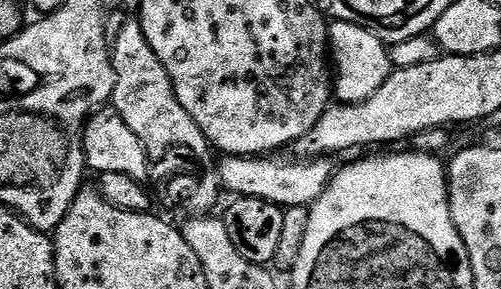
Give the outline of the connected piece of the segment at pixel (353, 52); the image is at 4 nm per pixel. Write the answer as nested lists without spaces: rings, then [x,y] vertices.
[[[344,20],[334,21],[327,29],[329,56],[333,61],[333,96],[344,104],[368,100],[390,78],[393,65],[388,45],[377,39],[368,28]]]

